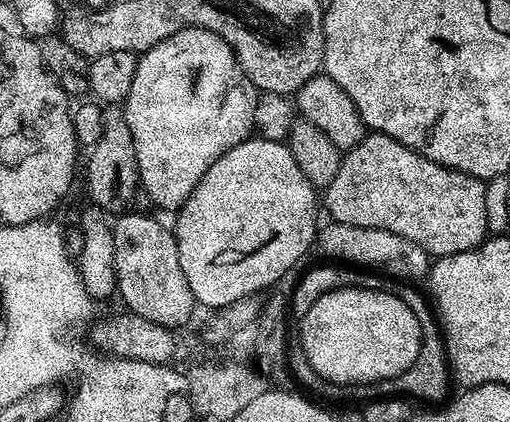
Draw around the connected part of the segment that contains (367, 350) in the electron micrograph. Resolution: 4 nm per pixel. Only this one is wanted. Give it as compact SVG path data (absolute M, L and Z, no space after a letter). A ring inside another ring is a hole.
M346 287L324 293L320 301L305 308L298 327L297 342L301 343L309 365L320 377L332 383L368 383L394 379L404 374L420 353L421 327L416 314L393 290L377 291L367 287Z

